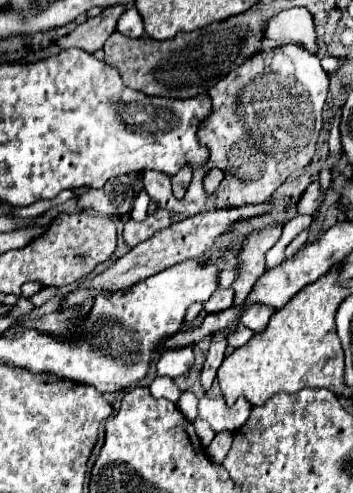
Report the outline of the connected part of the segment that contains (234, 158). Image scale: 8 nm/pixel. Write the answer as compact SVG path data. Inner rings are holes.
M281 45L269 51L261 51L247 59L241 67L235 71L229 71L225 77L221 77L211 89L211 115L207 115L197 131L197 141L209 149L209 159L203 167L193 171L193 179L187 187L187 193L183 199L175 199L171 193L171 183L169 177L161 171L145 171L143 173L143 187L149 193L153 201L157 201L159 211L155 215L147 215L143 221L133 221L129 219L123 229L123 239L129 247L135 247L135 243L141 243L143 239L149 239L155 231L161 231L169 227L175 221L183 221L191 215L197 215L201 211L211 211L211 209L235 209L243 205L259 205L265 203L273 191L295 171L301 171L309 165L311 157L315 155L315 141L321 133L323 127L323 103L327 97L327 87L329 87L329 77L323 71L319 57L309 53L307 49L299 45ZM209 169L221 169L225 173L221 185L213 195L205 195L201 187L201 179L207 175Z

